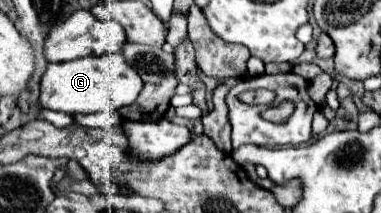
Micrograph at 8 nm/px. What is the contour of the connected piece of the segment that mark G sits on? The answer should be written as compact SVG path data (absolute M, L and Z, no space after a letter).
M122 53L114 55L90 55L68 63L48 63L40 81L40 105L52 111L74 113L96 113L96 111L118 111L120 107L132 105L142 91L142 79L132 69Z

